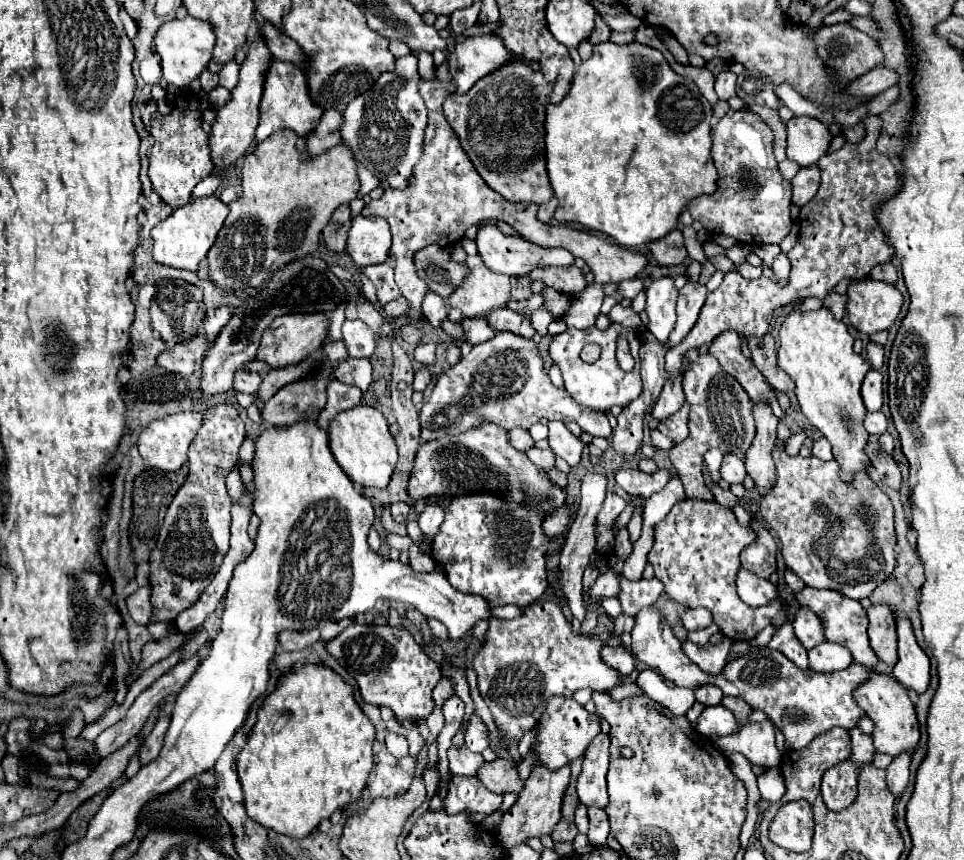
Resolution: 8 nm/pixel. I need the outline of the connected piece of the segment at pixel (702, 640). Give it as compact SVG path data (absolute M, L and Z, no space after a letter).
M710 625L708 629L702 629L702 631L694 631L694 633L688 633L688 639L690 641L696 641L698 645L706 645L708 643L708 639L712 637L715 633L720 631L720 627L716 627L716 625Z

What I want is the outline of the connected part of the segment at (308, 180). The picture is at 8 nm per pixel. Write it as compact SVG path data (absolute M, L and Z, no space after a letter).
M292 131L272 133L264 143L258 143L254 151L244 157L242 163L242 197L230 203L230 213L224 227L218 233L216 243L208 251L208 275L218 289L234 289L242 293L244 289L260 289L280 267L298 261L310 253L318 251L318 241L324 225L330 221L332 213L340 203L350 203L358 197L358 175L354 169L354 157L346 145L336 145L320 157L308 157L304 153L304 141Z

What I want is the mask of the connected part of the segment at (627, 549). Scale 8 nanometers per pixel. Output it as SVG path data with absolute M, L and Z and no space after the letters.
M626 529L618 531L618 535L616 535L614 553L616 553L620 559L626 559L626 557L632 553L632 543L630 543L630 539L628 539L628 531L626 531Z

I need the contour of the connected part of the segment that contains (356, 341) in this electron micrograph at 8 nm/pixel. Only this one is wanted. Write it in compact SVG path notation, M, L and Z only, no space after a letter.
M360 319L344 321L342 335L344 335L342 341L344 341L350 357L370 357L374 353L376 333Z

